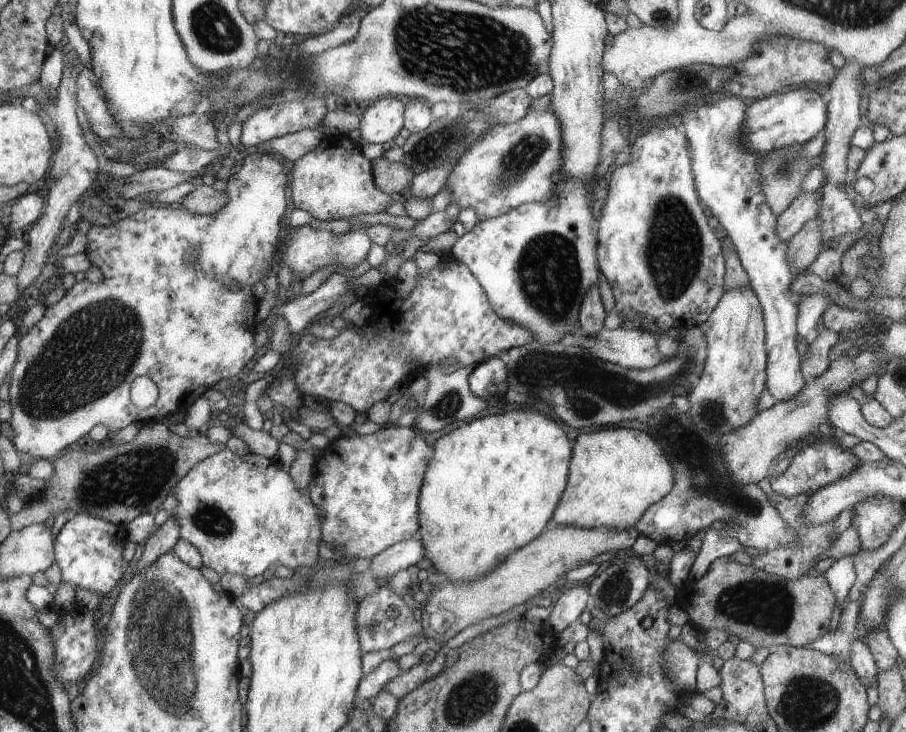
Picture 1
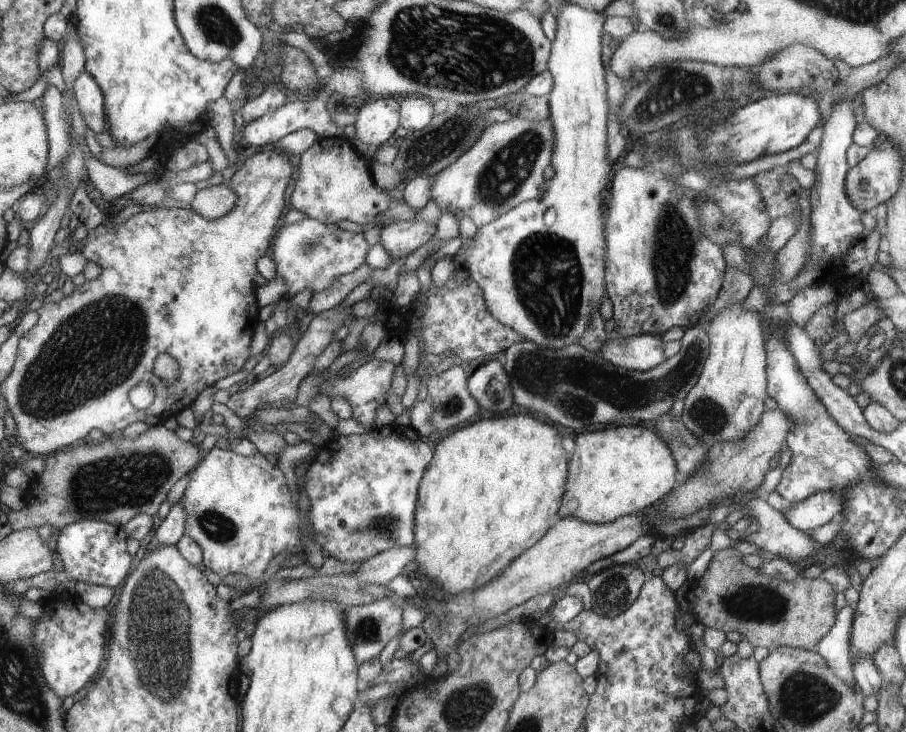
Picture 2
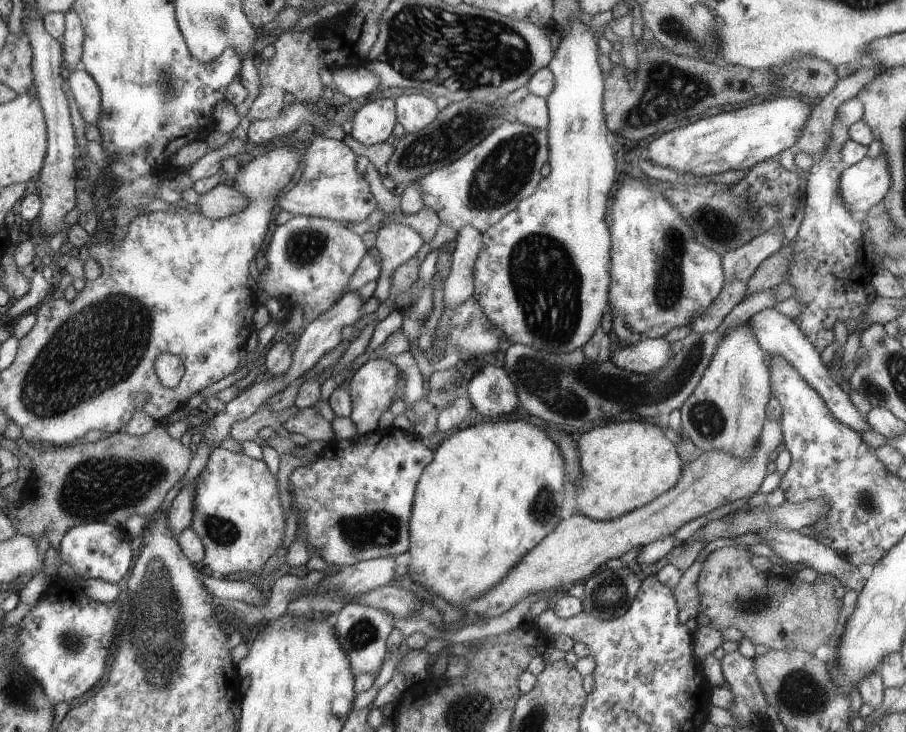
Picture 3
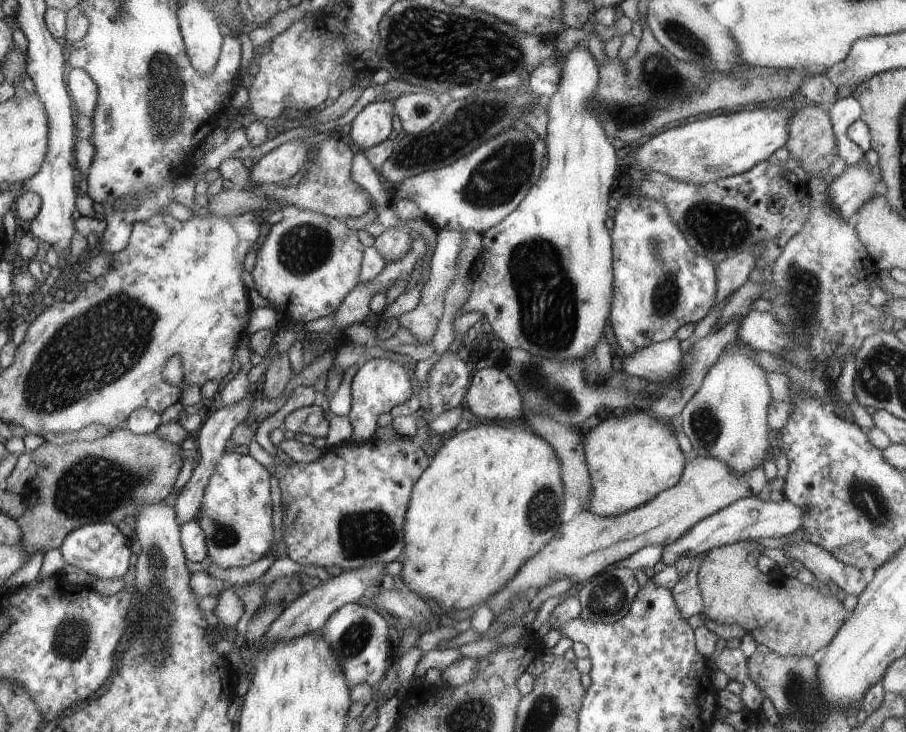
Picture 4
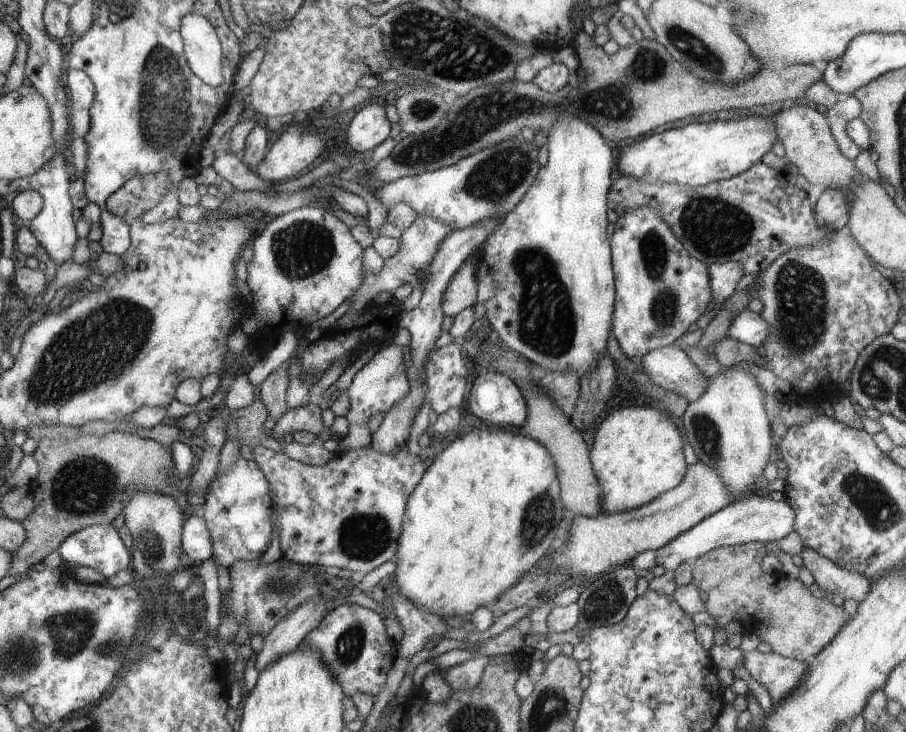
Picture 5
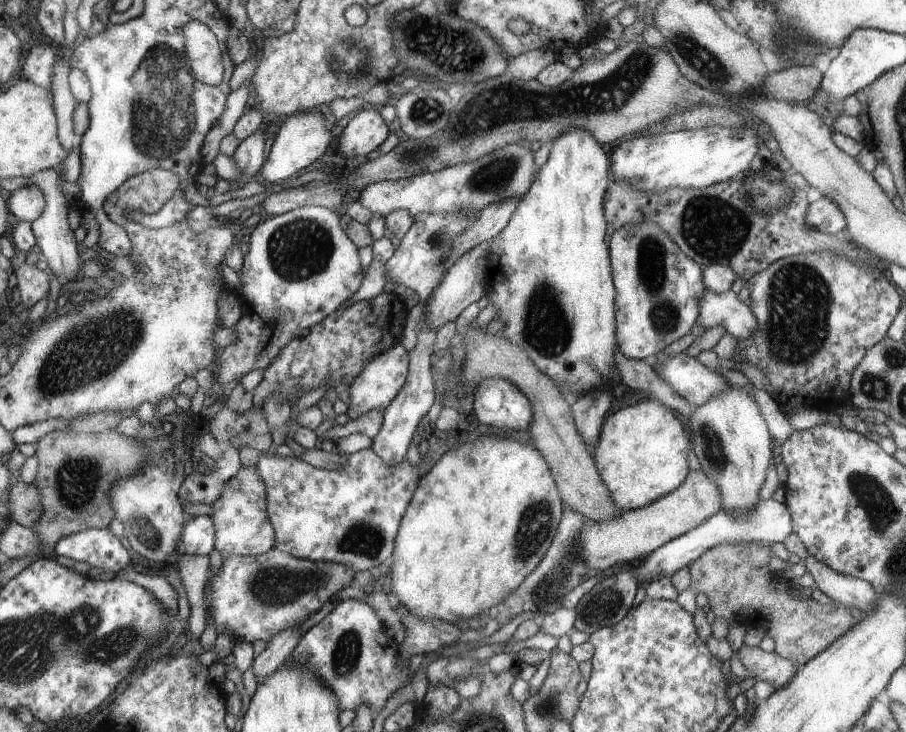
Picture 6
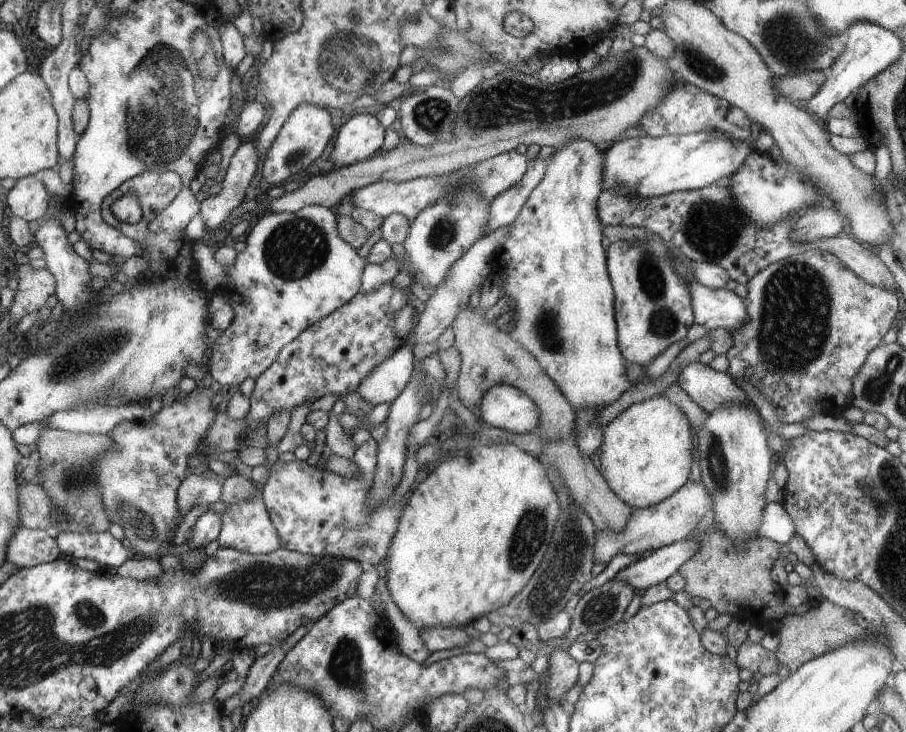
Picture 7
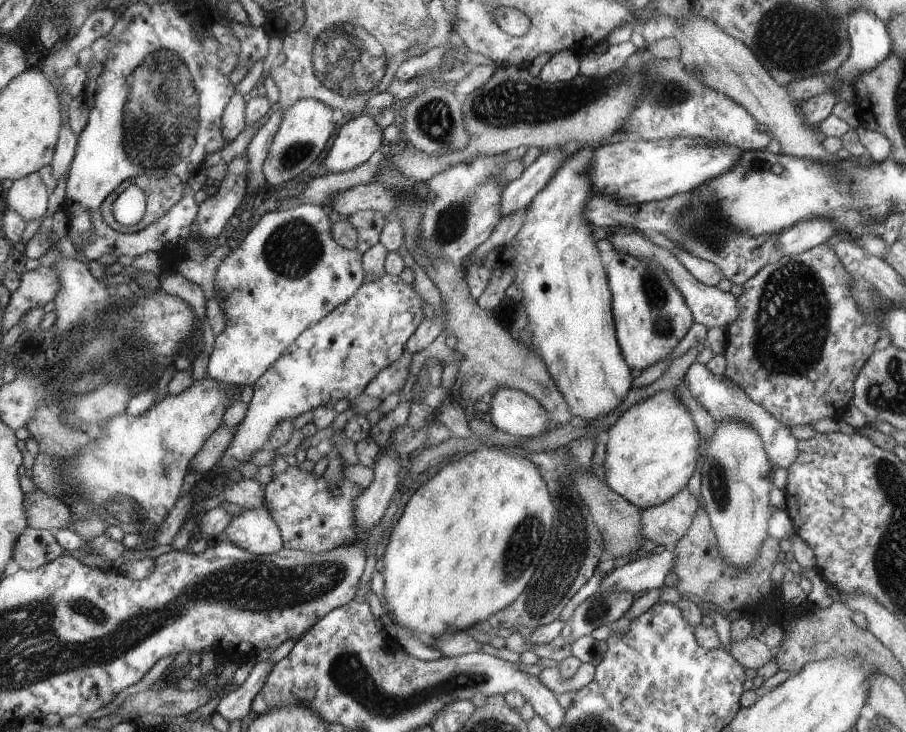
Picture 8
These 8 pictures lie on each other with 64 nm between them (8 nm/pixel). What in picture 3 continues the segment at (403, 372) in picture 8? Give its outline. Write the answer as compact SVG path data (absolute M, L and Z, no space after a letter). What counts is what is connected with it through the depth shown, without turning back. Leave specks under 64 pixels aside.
M370 358L353 375L349 386L352 399L350 420L356 425L360 435L370 434L378 430L378 419L396 398L403 398L405 393L405 378L399 373L399 366L394 365L388 359Z

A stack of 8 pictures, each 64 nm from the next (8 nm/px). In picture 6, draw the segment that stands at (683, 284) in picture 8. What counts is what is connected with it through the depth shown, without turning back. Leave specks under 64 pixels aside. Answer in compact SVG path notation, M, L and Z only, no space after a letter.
M732 290L724 294L708 291L702 296L698 325L705 329L724 326L738 341L750 340L758 332L758 318Z

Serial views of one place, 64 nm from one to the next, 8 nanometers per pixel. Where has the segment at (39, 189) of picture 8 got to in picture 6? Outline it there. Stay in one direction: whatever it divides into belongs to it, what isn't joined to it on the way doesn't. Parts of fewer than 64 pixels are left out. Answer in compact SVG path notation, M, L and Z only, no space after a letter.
M36 184L17 190L9 202L9 210L12 214L18 217L18 220L28 223L34 222L46 206L44 194Z

